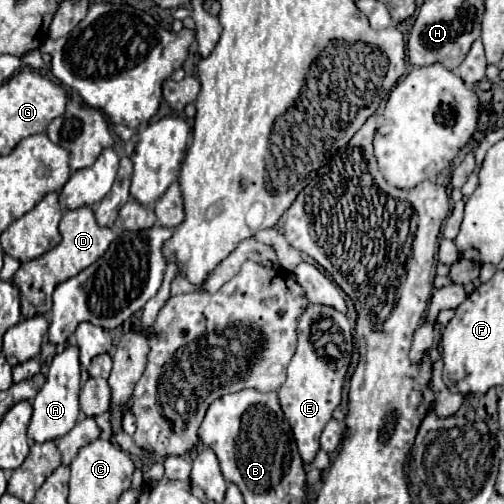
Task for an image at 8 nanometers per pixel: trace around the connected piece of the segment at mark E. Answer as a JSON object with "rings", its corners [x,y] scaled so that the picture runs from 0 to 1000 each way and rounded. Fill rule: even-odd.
{"rings":[[[613,601],[589,633],[589,696],[569,728],[569,752],[554,768],[554,804],[589,875],[601,915],[621,915],[633,895],[633,863],[657,831],[661,812],[677,800],[677,772],[696,720],[700,669],[688,629],[649,605]]]}

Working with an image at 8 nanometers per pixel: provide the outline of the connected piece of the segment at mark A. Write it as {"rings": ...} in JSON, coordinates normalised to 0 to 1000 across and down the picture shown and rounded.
{"rings":[[[137,685],[125,700],[113,700],[109,712],[97,724],[93,756],[65,792],[65,827],[58,839],[58,871],[69,879],[109,875],[113,867],[133,863],[149,839],[157,835],[157,692],[149,685]]]}

